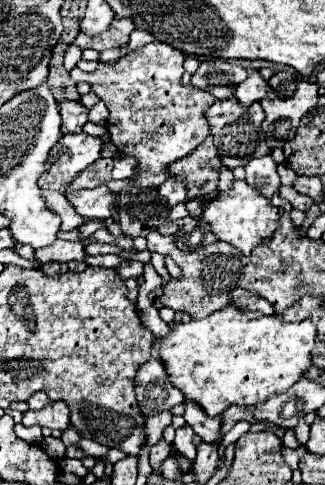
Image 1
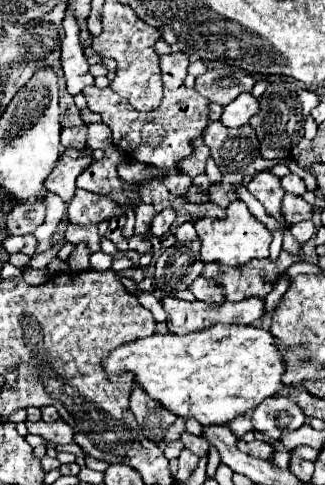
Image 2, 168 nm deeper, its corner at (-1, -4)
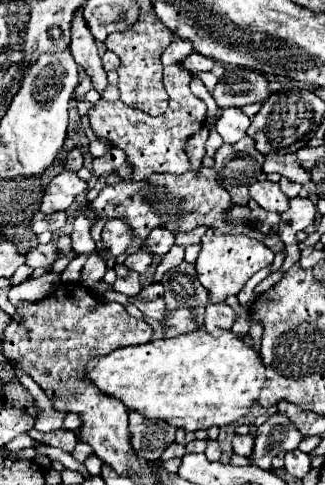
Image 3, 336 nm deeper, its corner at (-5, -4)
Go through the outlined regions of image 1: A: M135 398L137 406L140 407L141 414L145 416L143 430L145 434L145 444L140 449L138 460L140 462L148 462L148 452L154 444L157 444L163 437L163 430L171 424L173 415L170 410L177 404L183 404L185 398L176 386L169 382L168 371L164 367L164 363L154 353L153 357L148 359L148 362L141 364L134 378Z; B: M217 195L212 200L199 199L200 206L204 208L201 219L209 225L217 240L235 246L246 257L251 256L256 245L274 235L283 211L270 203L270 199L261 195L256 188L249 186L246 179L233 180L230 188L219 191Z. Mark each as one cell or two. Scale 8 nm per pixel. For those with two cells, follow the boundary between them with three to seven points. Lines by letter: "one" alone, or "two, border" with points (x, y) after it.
A: two, border (169, 411), (164, 409), (161, 412), (145, 417)
B: one

